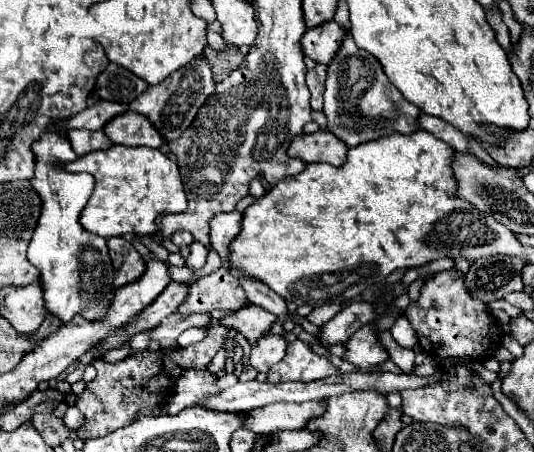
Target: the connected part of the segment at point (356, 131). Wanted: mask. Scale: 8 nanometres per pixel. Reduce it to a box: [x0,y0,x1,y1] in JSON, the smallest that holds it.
[323,37,419,147]

